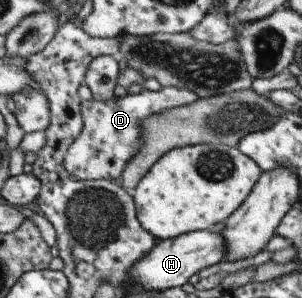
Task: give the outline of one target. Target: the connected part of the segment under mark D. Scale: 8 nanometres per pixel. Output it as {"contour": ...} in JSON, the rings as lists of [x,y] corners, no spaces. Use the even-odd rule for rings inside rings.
{"contour":[[[162,87],[160,91],[156,92],[143,88],[136,95],[127,94],[124,97],[113,97],[106,101],[94,99],[82,101],[84,127],[74,146],[73,155],[68,159],[68,171],[82,181],[87,179],[113,179],[114,181],[120,181],[129,162],[140,154],[144,146],[144,138],[142,137],[144,122],[147,119],[151,119],[152,116],[161,115],[170,109],[193,104],[197,99],[199,99],[198,94],[192,90]]]}

